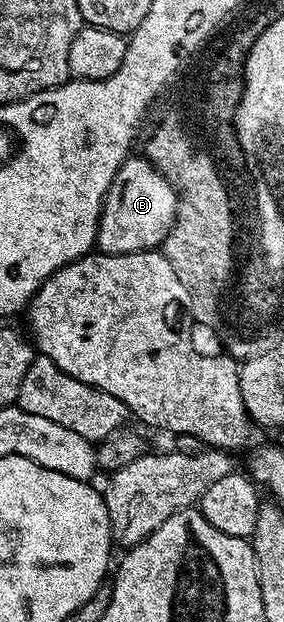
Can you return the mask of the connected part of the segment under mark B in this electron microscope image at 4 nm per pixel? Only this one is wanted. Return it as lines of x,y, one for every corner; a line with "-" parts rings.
130,157
115,173
101,206
101,220
97,226
96,250
102,255
122,255
160,248
177,221
178,191
168,183
164,171
158,170
144,157

